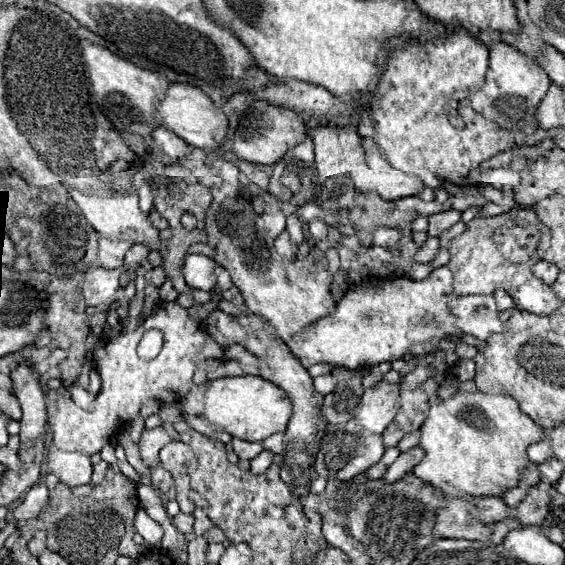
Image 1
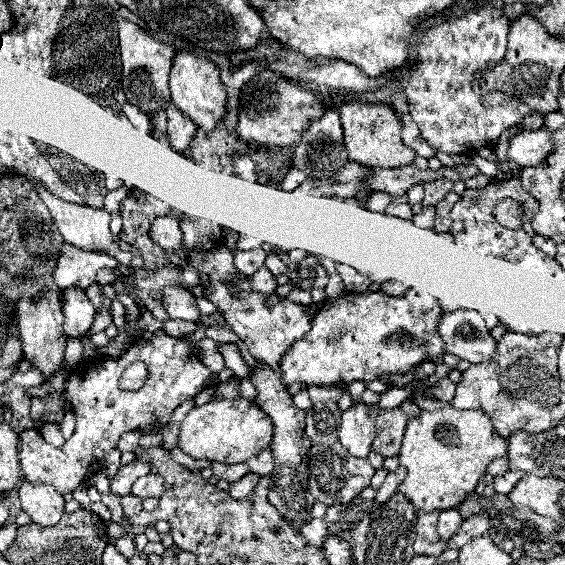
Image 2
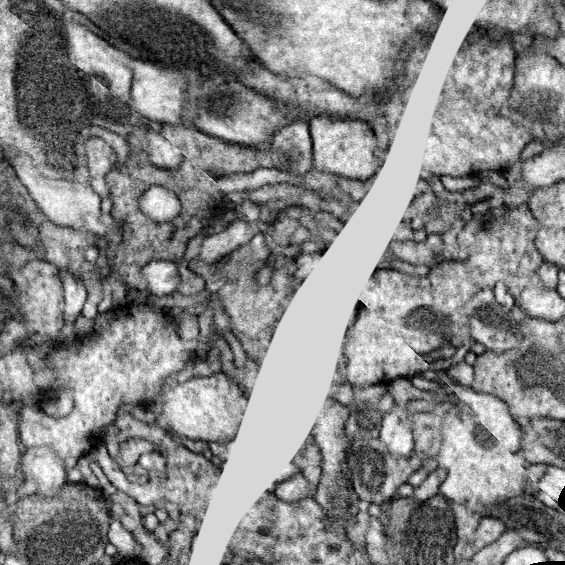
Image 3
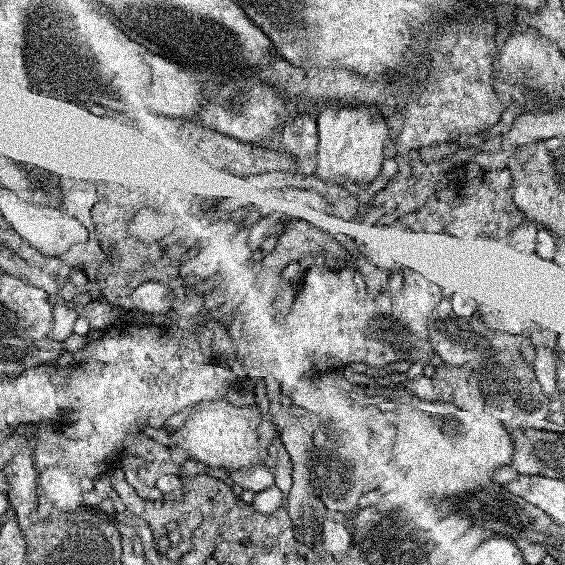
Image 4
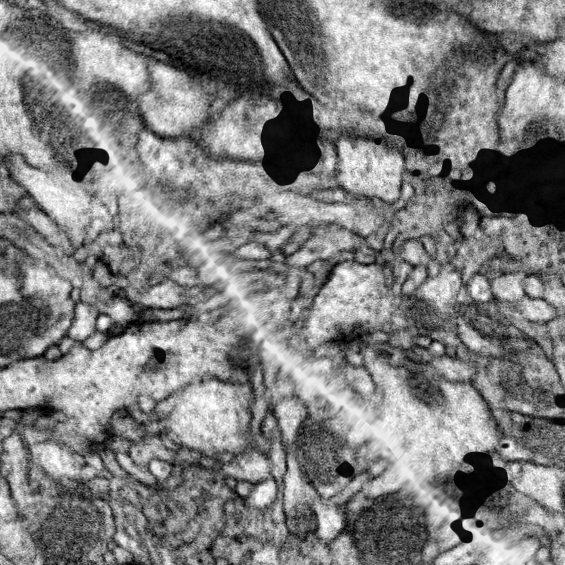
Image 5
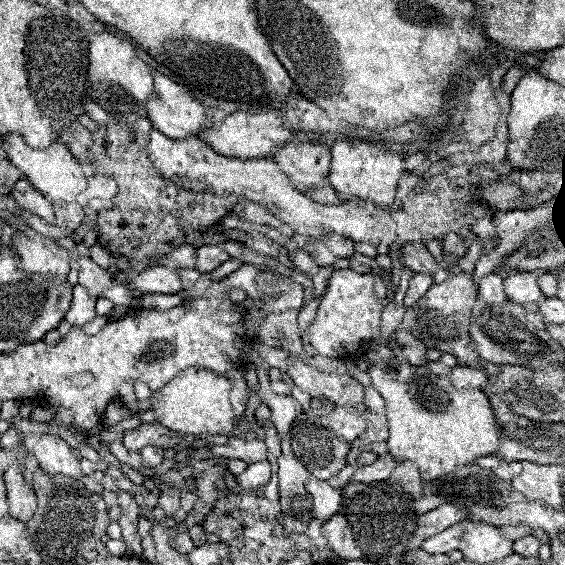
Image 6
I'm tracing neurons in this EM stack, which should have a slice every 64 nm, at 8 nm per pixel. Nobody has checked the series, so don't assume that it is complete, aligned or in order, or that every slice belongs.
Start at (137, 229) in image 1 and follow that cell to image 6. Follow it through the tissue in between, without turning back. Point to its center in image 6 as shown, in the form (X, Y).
(55, 171)

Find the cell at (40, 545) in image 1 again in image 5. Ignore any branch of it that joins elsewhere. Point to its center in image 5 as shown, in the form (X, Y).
(2, 507)

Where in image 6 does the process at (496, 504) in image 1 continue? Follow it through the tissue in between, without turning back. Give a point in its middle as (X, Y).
(432, 522)

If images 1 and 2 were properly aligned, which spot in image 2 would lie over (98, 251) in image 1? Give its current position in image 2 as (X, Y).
(70, 266)

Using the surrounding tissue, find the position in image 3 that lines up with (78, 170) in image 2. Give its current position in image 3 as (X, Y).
(65, 151)

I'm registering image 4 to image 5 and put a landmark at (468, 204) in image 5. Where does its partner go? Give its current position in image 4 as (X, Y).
(468, 163)

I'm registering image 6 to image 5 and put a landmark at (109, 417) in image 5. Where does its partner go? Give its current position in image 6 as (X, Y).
(105, 407)

